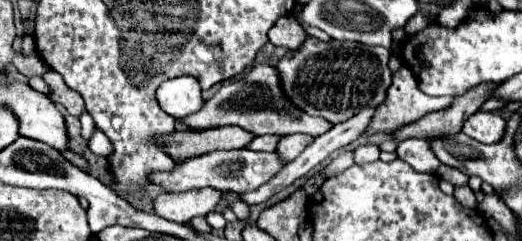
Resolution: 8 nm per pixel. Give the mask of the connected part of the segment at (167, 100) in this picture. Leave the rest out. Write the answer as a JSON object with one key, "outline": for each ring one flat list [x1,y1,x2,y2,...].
{"outline":[[179,76,163,82,157,90,157,100,163,112,173,116,175,120,193,114,205,104,201,96,201,86,193,76]]}

